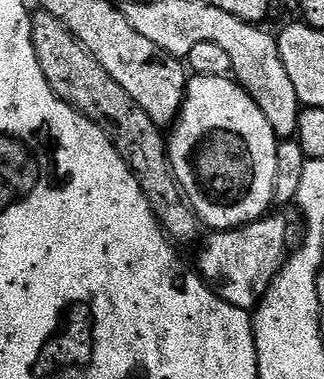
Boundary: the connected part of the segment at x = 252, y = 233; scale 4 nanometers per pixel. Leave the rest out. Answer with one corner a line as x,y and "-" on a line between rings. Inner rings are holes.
272,217
258,218
254,222
247,222
244,226
236,226
233,230
217,230
209,233
208,239
206,239
207,237
203,239
205,242
204,247
200,250
198,273
211,286
217,296
226,300
226,304
234,304
234,308
242,308
249,312
255,311
262,297
262,292
267,290
268,285
274,280
274,276
285,264
286,255
290,250
288,222
284,218

